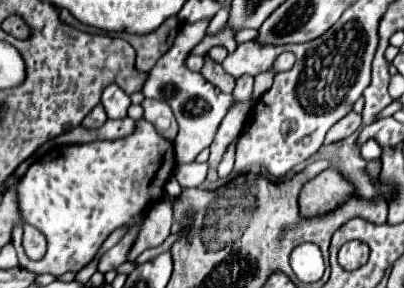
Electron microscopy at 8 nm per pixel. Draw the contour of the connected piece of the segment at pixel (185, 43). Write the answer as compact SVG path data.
M207 18L193 22L193 24L185 24L181 28L179 36L175 38L175 44L149 70L147 80L141 88L141 94L145 98L165 100L171 106L171 110L177 118L177 124L179 124L177 136L215 136L221 120L225 118L229 108L235 104L235 98L231 94L225 94L225 102L219 102L219 96L215 94L215 86L209 84L199 72L191 72L185 66L185 60L191 54L191 50L205 37L210 20Z

